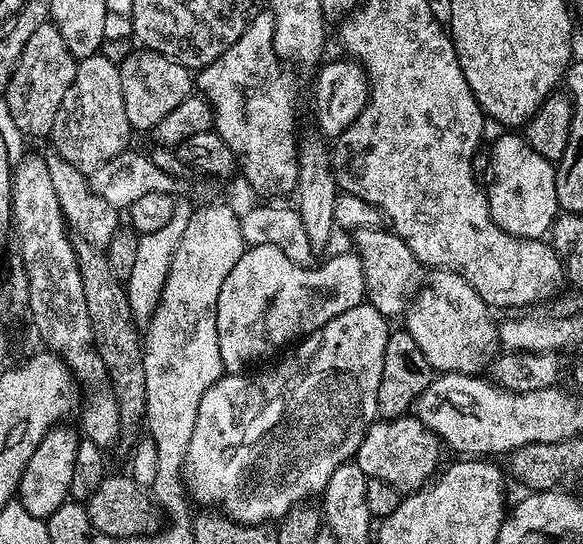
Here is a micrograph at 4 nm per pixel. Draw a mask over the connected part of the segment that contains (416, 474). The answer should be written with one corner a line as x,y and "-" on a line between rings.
405,414
394,419
379,419
371,424
364,434
364,440
360,442
358,447
356,463
366,477
386,482
394,487
398,493
409,494
417,492
439,471
440,465
443,463
442,452
444,453
444,448
438,437
433,436
413,415

